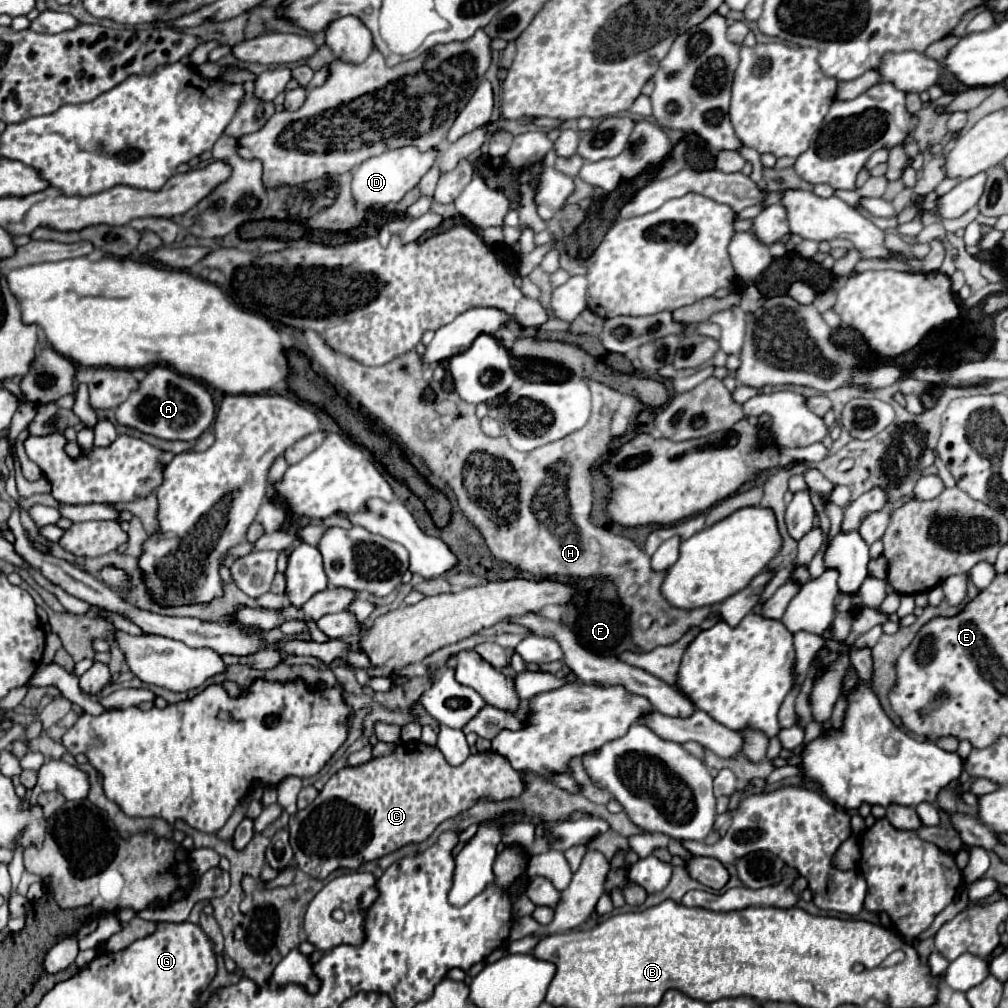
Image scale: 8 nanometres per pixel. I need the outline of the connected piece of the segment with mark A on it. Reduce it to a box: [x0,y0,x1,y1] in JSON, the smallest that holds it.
[116,366,214,440]

